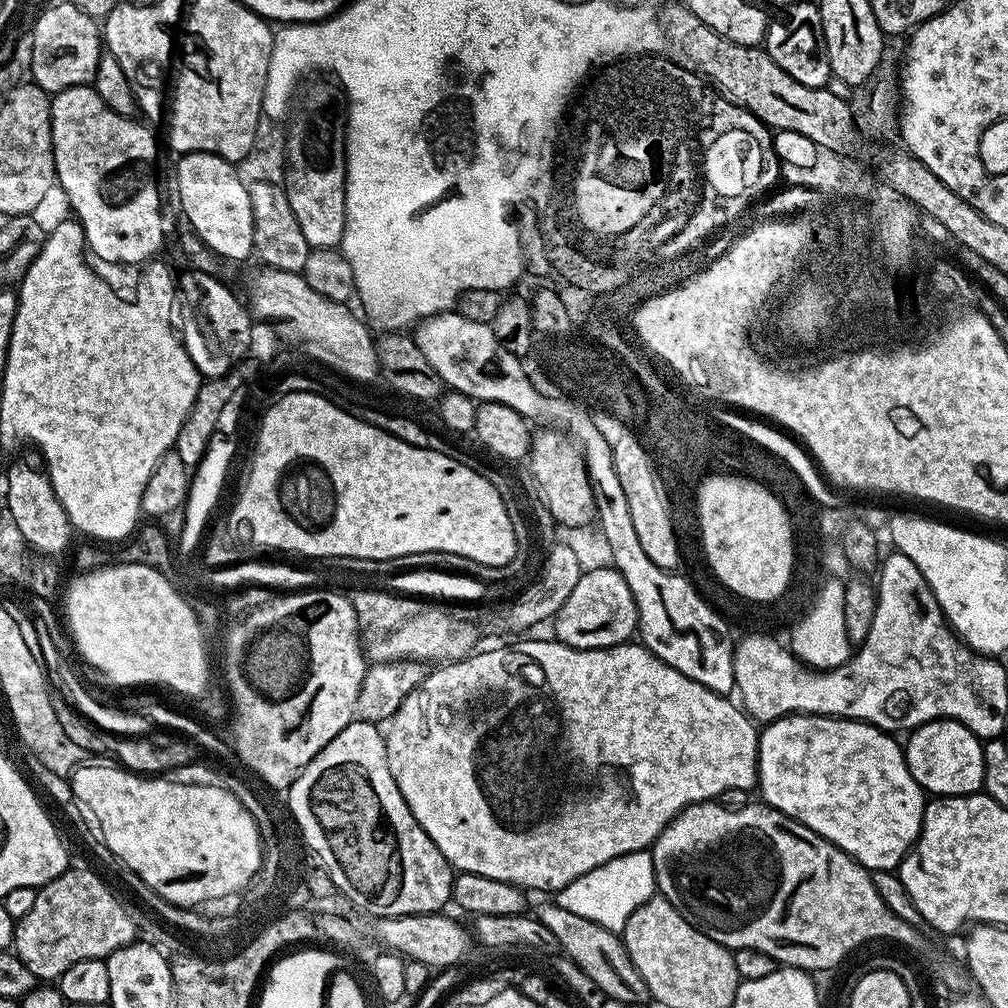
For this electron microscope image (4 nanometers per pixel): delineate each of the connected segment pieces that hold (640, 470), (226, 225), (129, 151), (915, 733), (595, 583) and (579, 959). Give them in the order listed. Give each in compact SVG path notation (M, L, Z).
M627 435L620 436L617 440L613 439L611 446L614 454L614 470L618 473L622 490L626 493L626 502L630 505L630 518L634 522L634 531L638 534L642 550L646 550L646 555L650 557L650 562L654 562L654 566L662 570L675 572L681 567L680 544L676 541L676 528L672 525L672 516L668 513L667 502L664 501L665 493L658 483L657 465L639 439L635 435Z
M185 152L179 157L174 172L174 186L178 195L178 208L188 219L187 227L210 246L217 254L224 257L225 261L244 260L253 255L256 243L254 242L254 210L250 202L248 184L246 180L236 173L237 165L230 160L223 160L209 152Z
M86 84L55 93L51 101L52 153L58 188L64 191L72 207L71 215L82 226L84 243L96 248L100 256L106 257L106 262L140 264L159 257L177 231L178 212L174 207L174 188L169 173L168 176L164 173L164 156L155 134L136 118L115 112L111 104L102 102L96 91Z
M932 720L921 728L911 729L912 736L903 745L906 766L913 778L920 783L925 793L937 796L971 796L984 786L984 745L979 736L956 720Z
M615 566L583 571L578 586L570 593L566 604L554 617L556 624L555 639L560 643L589 652L595 648L613 648L627 644L637 635L640 612L636 609L634 594L626 586L626 578Z
M555 902L542 905L540 912L538 911L538 919L542 926L548 927L550 934L554 934L554 938L558 938L559 951L567 959L582 966L582 970L586 970L591 980L604 991L607 999L626 1002L629 1006L636 1006L644 999L649 999L647 984L631 961L623 939L617 933L606 930L606 926L598 926L598 922L590 922L590 918L573 914Z

